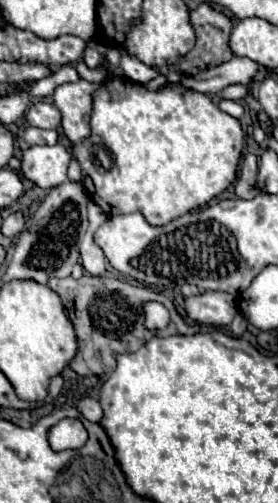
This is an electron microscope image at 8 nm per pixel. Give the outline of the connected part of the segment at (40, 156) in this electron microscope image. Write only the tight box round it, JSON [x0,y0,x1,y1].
[20,144,70,190]

